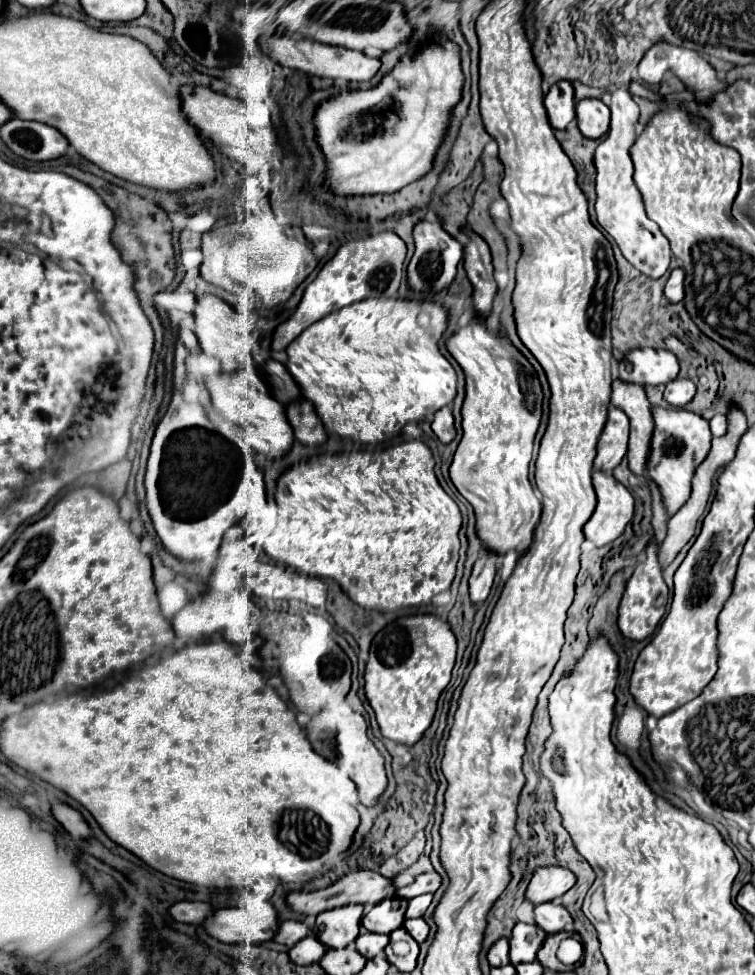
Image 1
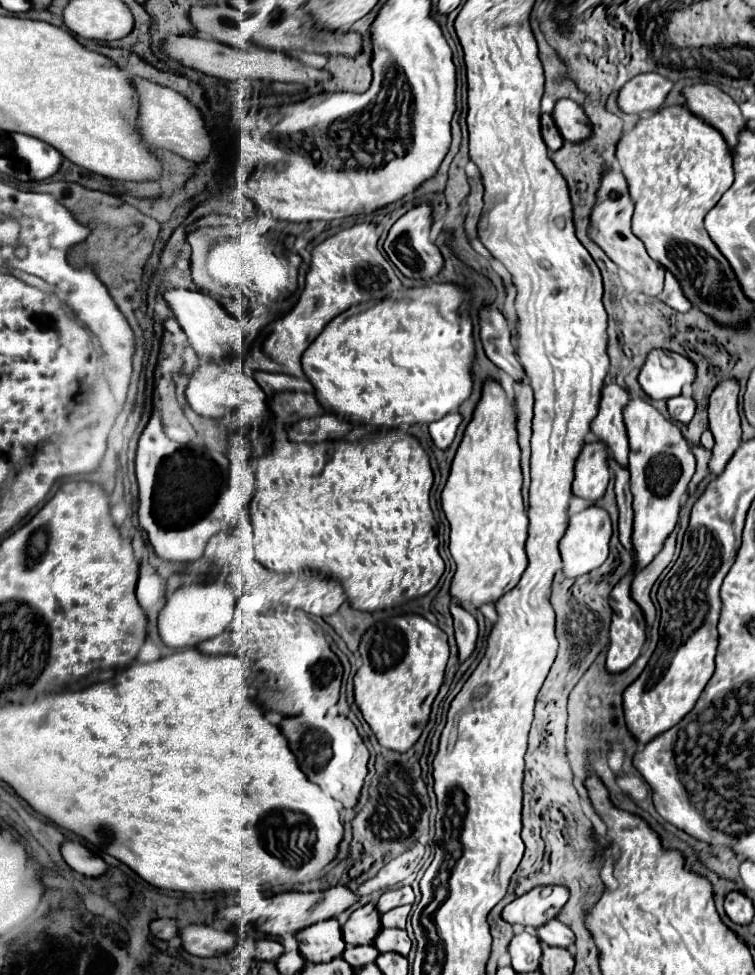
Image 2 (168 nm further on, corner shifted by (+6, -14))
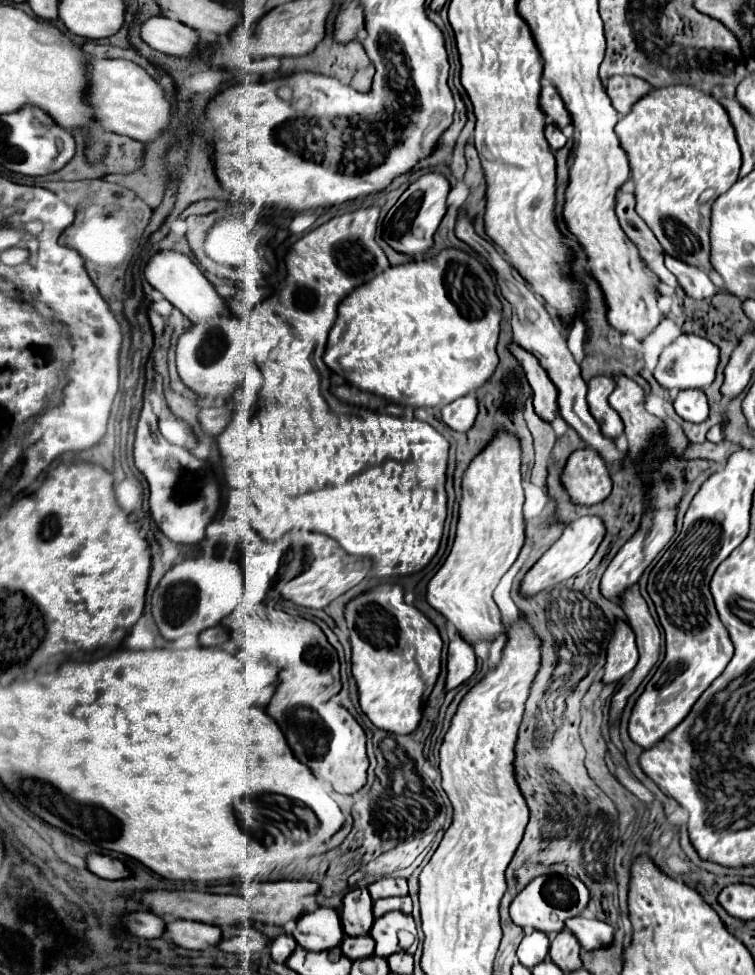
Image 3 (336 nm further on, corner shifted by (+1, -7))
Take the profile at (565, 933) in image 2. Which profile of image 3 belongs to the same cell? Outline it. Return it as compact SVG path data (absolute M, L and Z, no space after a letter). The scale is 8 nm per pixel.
M572 917L572 921L566 921L564 927L572 931L572 935L586 949L596 949L600 945L606 945L612 939L612 927L602 921L594 921L586 917Z

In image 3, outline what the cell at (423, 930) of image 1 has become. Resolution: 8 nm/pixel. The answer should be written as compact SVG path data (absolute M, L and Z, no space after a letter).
M392 911L392 913L386 913L386 915L378 917L374 921L372 929L370 929L370 935L376 941L376 951L374 953L378 957L388 957L388 955L398 953L398 951L414 953L416 943L410 945L408 949L400 947L400 941L398 941L398 933L400 931L410 931L410 933L416 935L416 927L414 927L412 915L406 915L406 913L400 913L400 911Z

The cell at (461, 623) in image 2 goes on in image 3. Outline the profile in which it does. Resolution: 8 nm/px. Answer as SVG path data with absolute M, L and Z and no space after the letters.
M454 633L454 639L450 641L450 651L448 651L448 679L446 679L446 689L454 689L460 683L464 683L476 669L476 655L474 647L464 641L458 633Z

